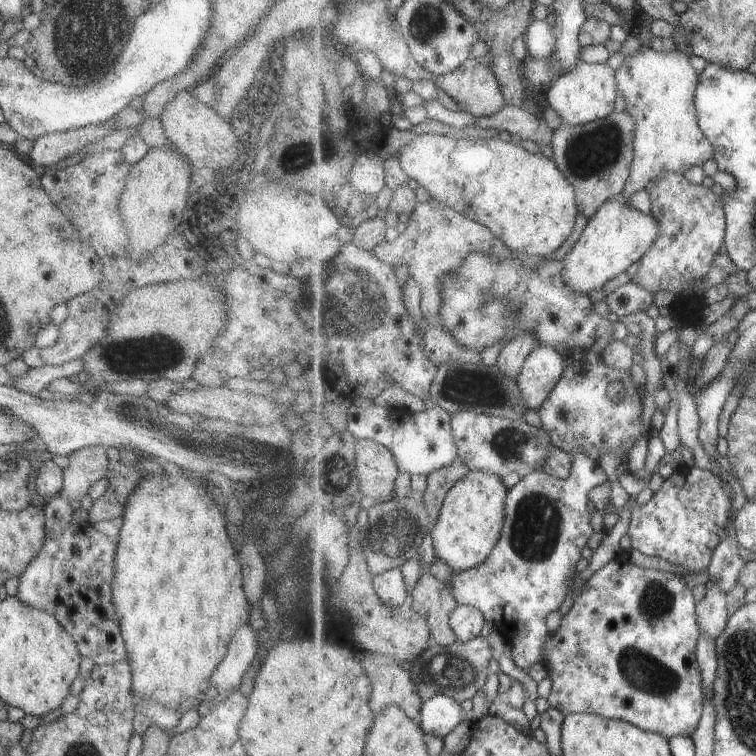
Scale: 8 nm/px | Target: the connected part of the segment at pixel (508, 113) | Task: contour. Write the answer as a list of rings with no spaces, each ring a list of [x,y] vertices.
[[[505,105],[490,117],[478,117],[476,125],[480,128],[508,130],[519,139],[532,140],[539,145],[548,146],[551,146],[555,132],[543,115],[539,118],[533,111],[511,105]]]

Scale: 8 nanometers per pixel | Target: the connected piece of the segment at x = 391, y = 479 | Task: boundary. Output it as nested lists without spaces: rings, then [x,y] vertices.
[[[358,439],[356,467],[364,495],[379,502],[394,498],[400,467],[389,447],[371,439]]]

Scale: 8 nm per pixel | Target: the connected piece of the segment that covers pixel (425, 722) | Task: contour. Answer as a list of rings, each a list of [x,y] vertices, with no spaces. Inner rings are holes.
[[[438,694],[424,701],[418,720],[428,738],[444,737],[453,732],[469,714],[461,709],[461,703],[453,697]]]

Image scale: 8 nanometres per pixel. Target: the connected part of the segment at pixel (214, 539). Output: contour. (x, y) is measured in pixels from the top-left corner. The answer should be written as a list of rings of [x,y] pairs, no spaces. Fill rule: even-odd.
[[[180,467],[175,474],[144,472],[129,492],[121,516],[123,523],[115,537],[111,599],[125,642],[134,699],[149,700],[183,714],[202,703],[211,686],[209,676],[226,656],[231,632],[248,622],[250,608],[221,512],[197,480],[181,474]]]

